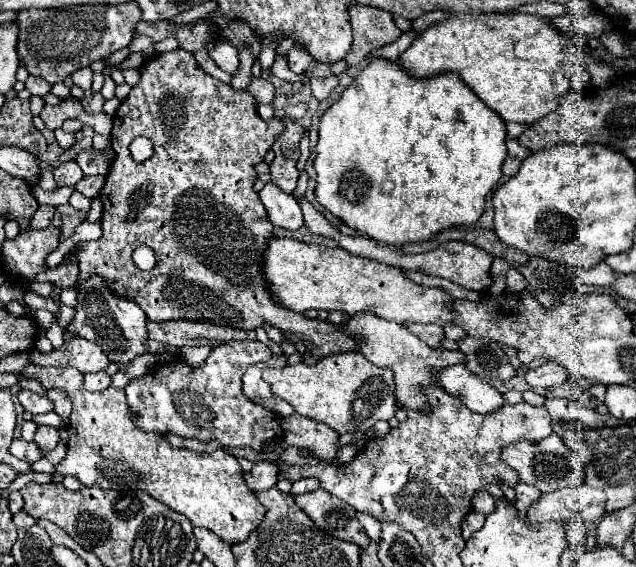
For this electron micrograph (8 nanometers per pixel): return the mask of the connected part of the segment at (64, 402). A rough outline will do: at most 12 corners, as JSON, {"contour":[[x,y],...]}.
{"contour":[[50,389],[48,398],[53,410],[63,419],[62,429],[67,429],[72,403],[65,392]]}

